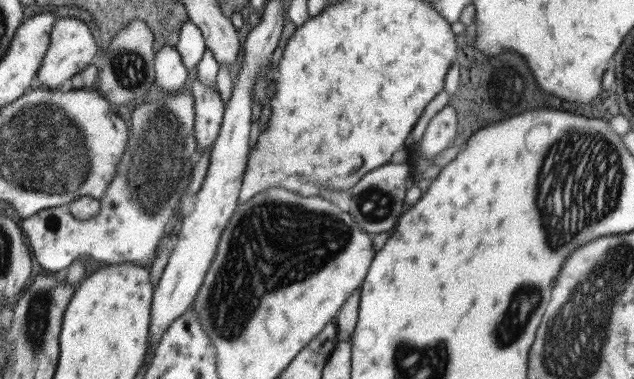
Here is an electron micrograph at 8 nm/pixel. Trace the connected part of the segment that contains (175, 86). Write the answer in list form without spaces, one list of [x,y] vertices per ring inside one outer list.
[[[165,45],[155,55],[155,83],[160,91],[164,91],[168,95],[180,93],[189,76],[175,46],[167,47]]]

